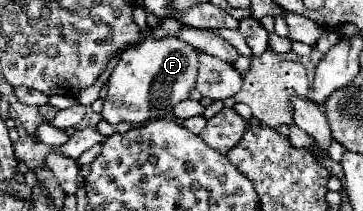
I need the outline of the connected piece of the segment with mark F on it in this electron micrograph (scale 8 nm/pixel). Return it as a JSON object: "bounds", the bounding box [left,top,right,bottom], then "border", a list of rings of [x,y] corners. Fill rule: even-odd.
{"bounds":[101,38,197,126],"border":[[[145,38],[137,46],[127,48],[109,76],[109,90],[101,112],[103,120],[113,126],[119,122],[139,126],[147,120],[165,118],[175,104],[189,98],[195,86],[197,64],[197,52],[179,38]]]}

